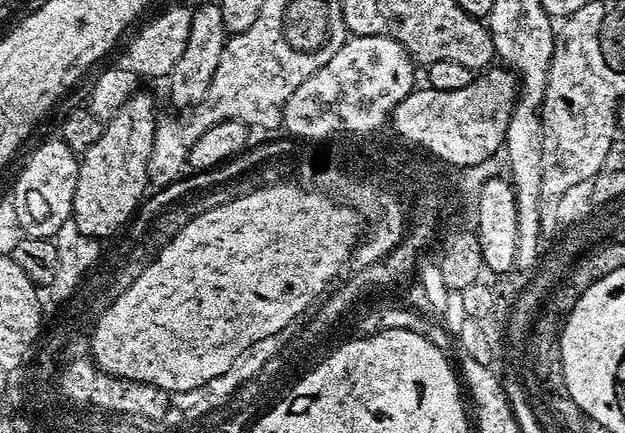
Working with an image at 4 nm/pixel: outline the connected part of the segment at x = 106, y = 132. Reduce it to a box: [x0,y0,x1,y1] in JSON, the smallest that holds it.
[71,90,155,238]

